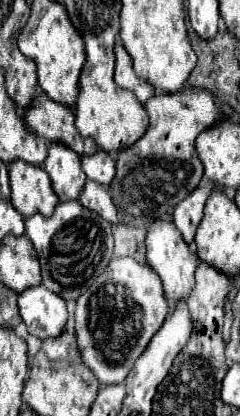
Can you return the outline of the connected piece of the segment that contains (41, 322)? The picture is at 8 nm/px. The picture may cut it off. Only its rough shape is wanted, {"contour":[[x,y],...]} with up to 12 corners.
{"contour":[[45,286],[19,294],[29,334],[59,336],[67,324],[65,300]]}

